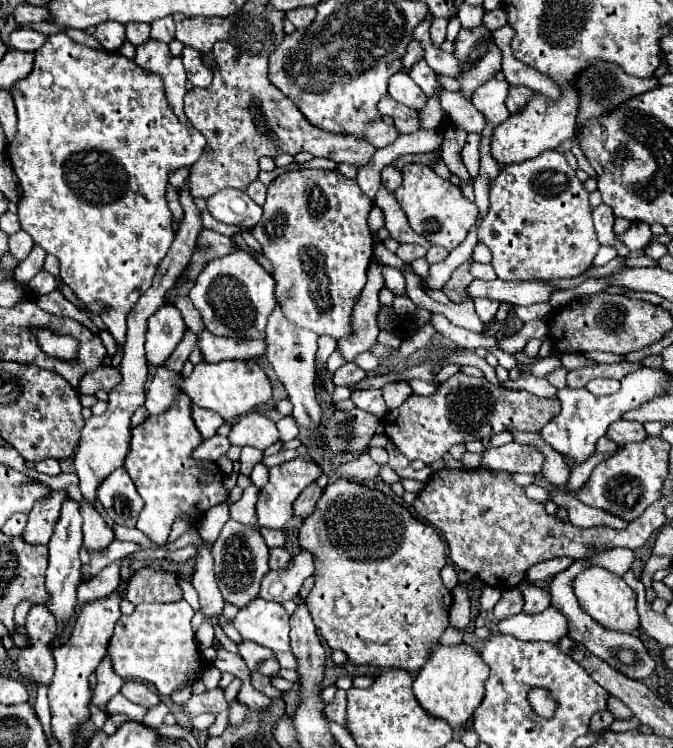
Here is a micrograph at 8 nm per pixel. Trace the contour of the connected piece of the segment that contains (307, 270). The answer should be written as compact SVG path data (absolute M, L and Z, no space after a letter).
M289 170L269 184L263 218L253 228L253 236L275 268L275 296L281 296L285 316L289 316L293 324L317 334L329 334L335 340L351 332L351 310L367 282L367 266L373 256L373 236L367 226L371 206L373 202L361 192L359 184L335 170Z

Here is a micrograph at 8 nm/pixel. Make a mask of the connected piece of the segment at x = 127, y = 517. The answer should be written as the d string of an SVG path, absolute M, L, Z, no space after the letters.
M117 468L111 472L97 488L97 498L103 504L105 512L115 520L115 524L125 528L135 528L137 516L145 502L135 490L133 480L129 480L129 474L125 468Z

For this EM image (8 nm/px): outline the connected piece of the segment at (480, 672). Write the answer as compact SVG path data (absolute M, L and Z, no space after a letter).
M437 644L437 648L433 648L431 658L419 670L413 682L413 694L419 706L429 716L445 720L453 730L463 730L465 724L471 720L473 710L483 700L483 684L487 676L489 668L485 668L485 662L469 644L459 644L459 646Z

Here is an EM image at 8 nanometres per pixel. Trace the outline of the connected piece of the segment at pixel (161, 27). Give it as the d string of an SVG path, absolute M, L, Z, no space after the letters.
M171 16L159 18L155 22L151 22L151 38L157 42L165 42L169 44L171 40L175 40L175 24Z

